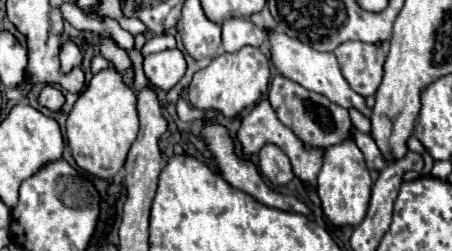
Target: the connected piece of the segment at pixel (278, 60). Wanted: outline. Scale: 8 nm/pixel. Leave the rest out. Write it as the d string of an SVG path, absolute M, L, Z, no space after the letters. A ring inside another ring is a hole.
M267 30L267 42L269 42L269 52L271 52L271 62L285 78L301 84L307 90L327 96L329 100L333 100L335 104L339 104L343 108L357 108L365 116L371 116L371 108L367 108L365 100L349 88L347 80L343 78L343 74L339 70L337 58L331 52L313 50L307 44L299 42L297 38L289 38L285 32L277 32L277 30Z

